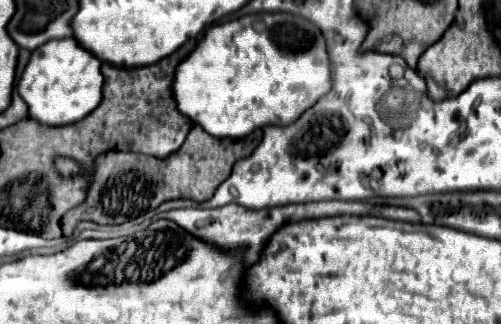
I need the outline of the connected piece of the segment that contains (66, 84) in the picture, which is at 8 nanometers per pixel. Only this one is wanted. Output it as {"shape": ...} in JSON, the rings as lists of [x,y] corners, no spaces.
{"shape":[[[64,39],[48,41],[48,45],[32,51],[16,91],[28,105],[30,119],[56,127],[76,123],[94,111],[102,99],[102,81],[100,61],[84,51],[74,39]]]}

